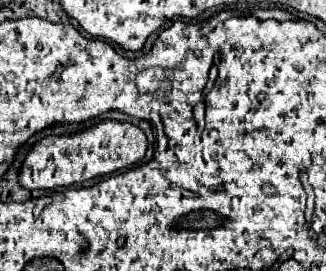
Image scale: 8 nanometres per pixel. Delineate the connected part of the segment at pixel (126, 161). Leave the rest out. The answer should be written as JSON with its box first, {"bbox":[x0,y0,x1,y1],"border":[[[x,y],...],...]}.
{"bbox":[19,119,147,189],"border":[[[103,119],[97,125],[73,135],[47,135],[39,139],[25,155],[19,171],[19,185],[25,189],[55,189],[83,183],[99,175],[107,175],[141,161],[147,151],[145,133],[129,123]]]}

